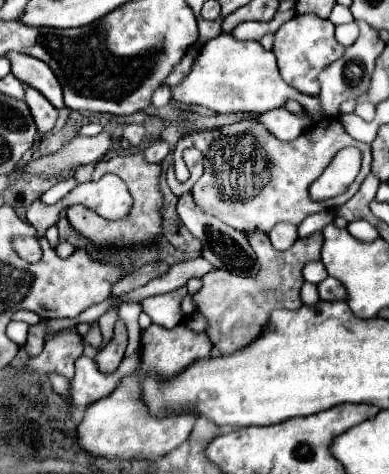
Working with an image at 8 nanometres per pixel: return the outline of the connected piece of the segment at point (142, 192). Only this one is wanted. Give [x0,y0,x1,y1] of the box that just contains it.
[68,154,162,250]

